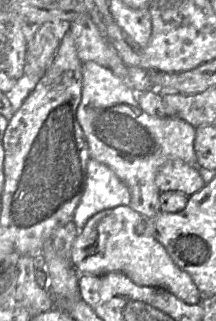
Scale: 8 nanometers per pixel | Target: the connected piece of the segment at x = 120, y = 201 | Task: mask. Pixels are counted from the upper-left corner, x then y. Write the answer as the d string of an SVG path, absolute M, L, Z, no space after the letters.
M90 157L85 191L75 210L73 221L81 230L98 212L130 204L127 185L106 164Z

